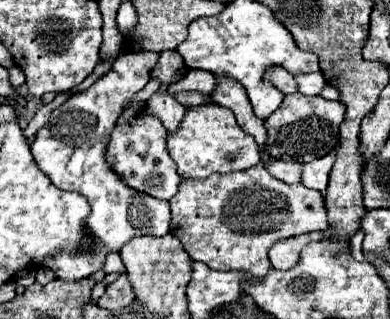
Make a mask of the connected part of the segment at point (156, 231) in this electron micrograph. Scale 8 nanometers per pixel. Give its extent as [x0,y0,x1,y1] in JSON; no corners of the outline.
[31,52,169,282]

